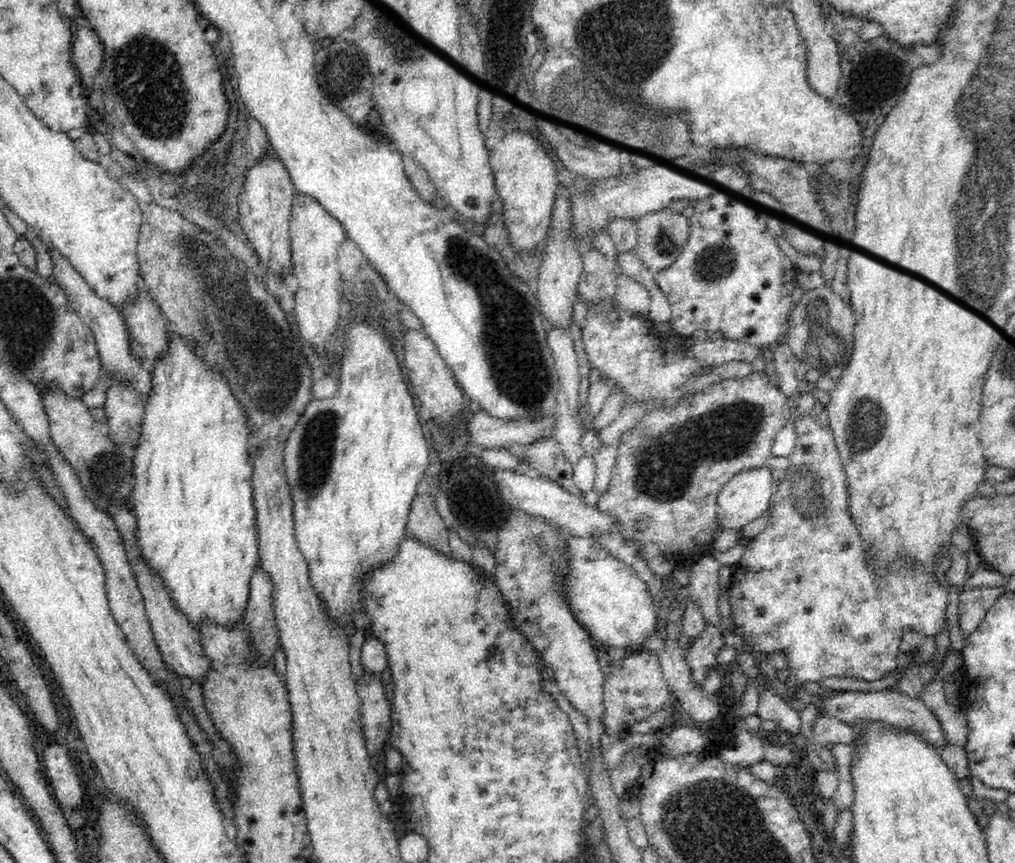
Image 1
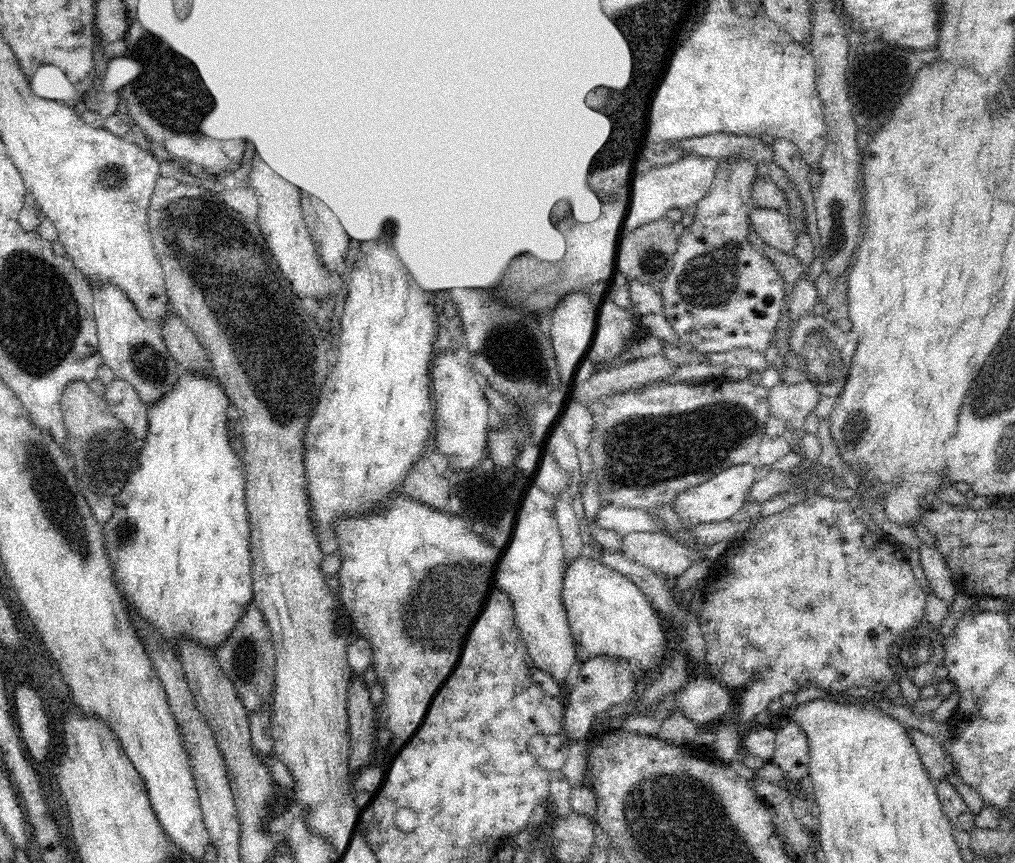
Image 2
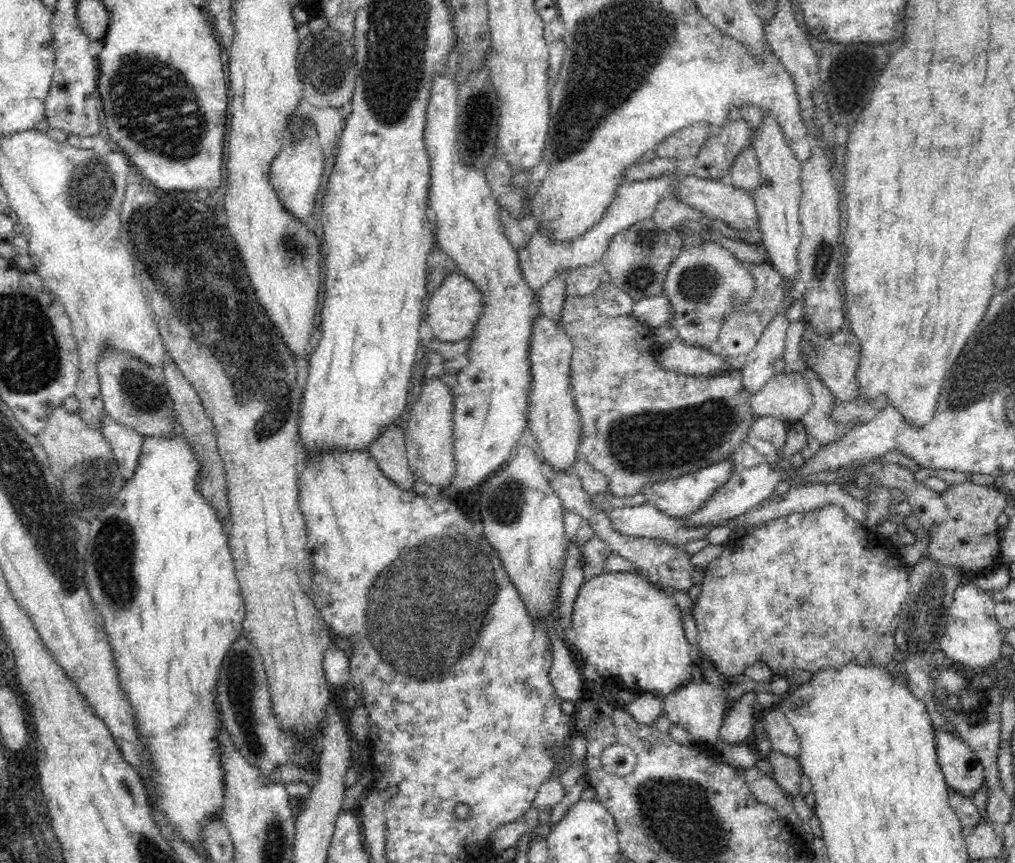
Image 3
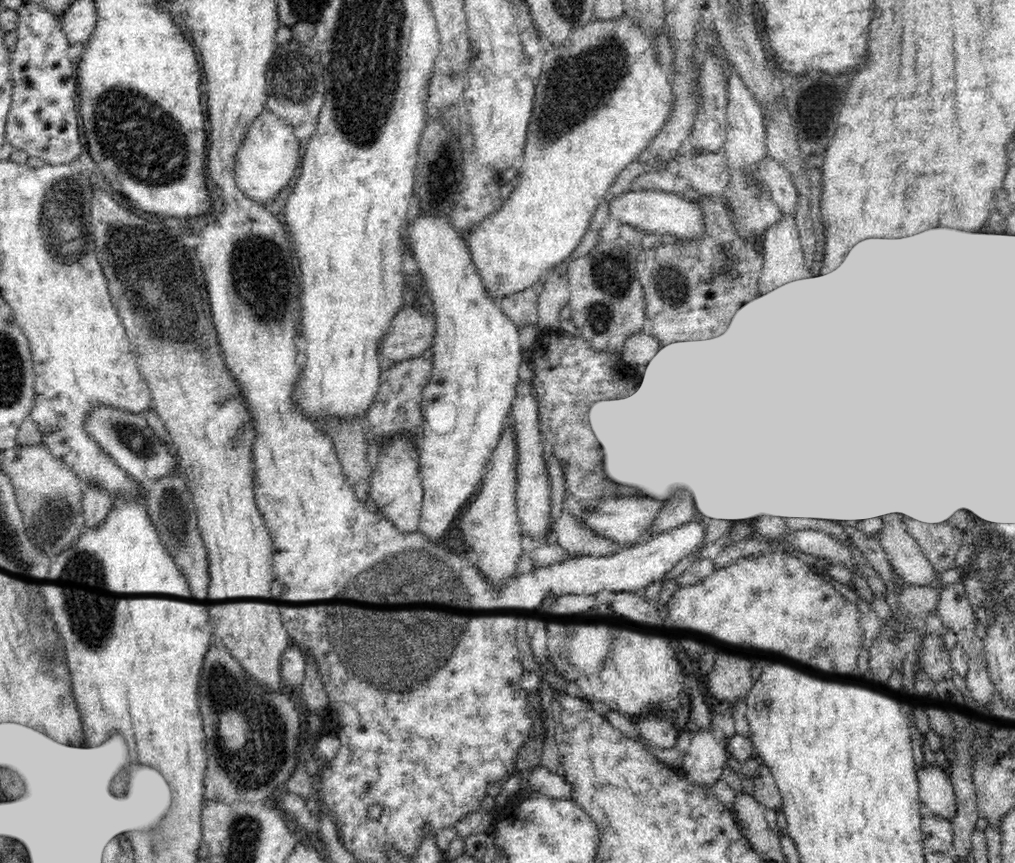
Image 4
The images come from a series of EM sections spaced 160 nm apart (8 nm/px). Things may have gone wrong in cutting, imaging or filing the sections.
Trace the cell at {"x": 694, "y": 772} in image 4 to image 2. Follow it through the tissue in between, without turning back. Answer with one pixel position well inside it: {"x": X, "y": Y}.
{"x": 811, "y": 599}

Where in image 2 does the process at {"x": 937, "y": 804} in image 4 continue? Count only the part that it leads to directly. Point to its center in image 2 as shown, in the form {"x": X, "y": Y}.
{"x": 935, "y": 760}

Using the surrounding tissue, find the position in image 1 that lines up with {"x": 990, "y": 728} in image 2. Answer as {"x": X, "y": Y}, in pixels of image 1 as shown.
{"x": 1012, "y": 709}

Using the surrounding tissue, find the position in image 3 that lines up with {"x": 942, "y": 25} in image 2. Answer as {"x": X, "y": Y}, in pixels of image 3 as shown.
{"x": 922, "y": 12}

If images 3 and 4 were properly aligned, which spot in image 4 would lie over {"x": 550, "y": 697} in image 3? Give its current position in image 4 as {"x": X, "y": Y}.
{"x": 518, "y": 697}

